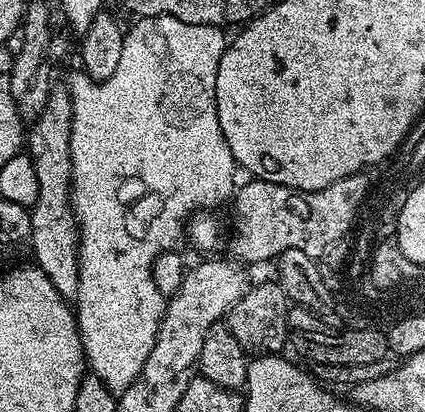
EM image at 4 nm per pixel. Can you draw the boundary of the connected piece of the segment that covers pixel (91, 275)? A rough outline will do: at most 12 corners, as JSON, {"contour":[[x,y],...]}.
{"contour":[[144,16],[71,80],[85,364],[141,374],[156,258],[236,191],[224,29]]}

